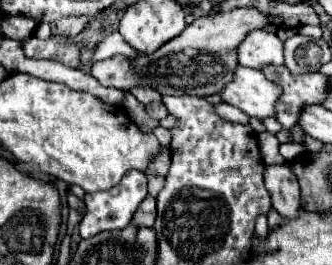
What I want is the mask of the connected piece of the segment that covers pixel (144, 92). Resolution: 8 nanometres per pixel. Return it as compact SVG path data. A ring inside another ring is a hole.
M138 85L133 87L130 92L137 98L137 100L145 105L151 102L161 102L161 96L159 96L153 88Z

